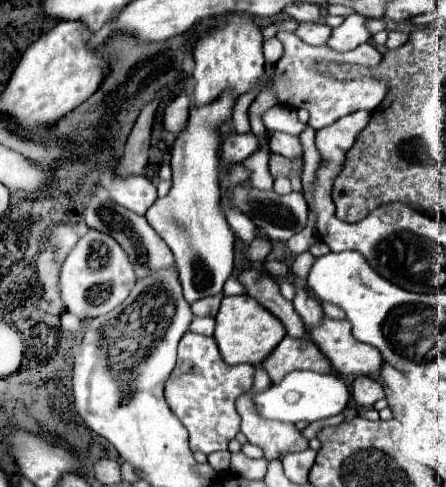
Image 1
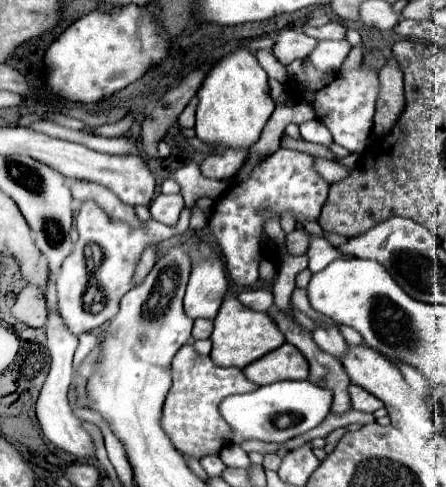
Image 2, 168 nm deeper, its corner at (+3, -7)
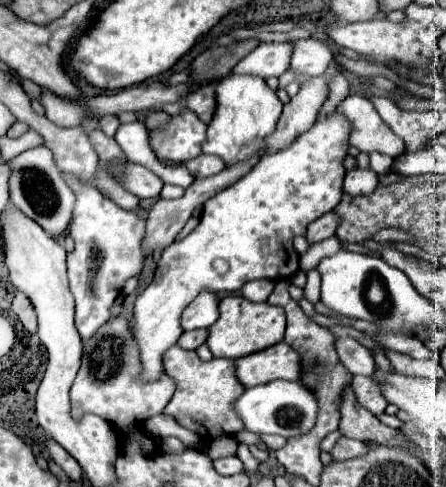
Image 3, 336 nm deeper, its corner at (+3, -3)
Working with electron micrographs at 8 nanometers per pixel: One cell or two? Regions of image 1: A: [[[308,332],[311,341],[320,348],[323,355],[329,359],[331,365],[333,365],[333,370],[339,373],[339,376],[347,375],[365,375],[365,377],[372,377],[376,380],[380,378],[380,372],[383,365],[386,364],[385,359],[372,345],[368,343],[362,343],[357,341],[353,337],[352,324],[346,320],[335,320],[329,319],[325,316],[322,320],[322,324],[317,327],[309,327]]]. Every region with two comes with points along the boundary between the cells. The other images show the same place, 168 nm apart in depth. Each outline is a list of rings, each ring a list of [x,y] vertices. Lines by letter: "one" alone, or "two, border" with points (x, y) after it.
A: one

